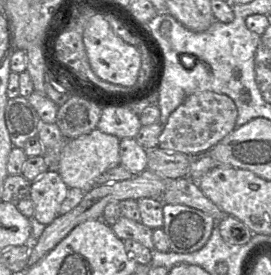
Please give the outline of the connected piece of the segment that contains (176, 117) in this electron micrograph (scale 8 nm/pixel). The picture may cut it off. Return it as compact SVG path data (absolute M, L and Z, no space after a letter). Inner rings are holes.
M212 91L194 93L171 113L159 136L158 147L187 155L208 151L236 128L237 117L237 107L227 95Z

